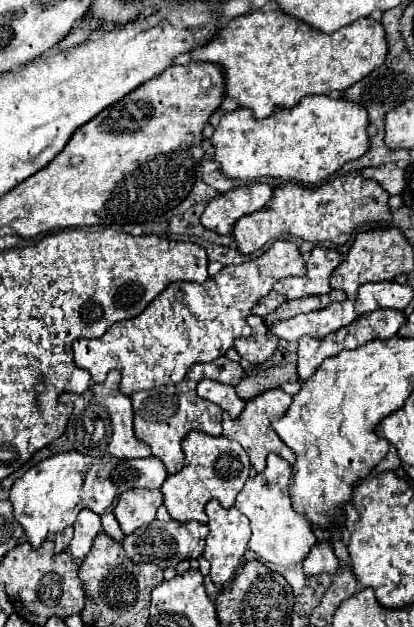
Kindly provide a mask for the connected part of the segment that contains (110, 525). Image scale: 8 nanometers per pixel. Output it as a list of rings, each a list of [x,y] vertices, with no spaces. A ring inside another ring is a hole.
[[[111,512],[103,514],[103,516],[101,516],[101,520],[103,520],[103,532],[105,532],[105,534],[109,534],[113,540],[121,542],[121,540],[125,538],[125,534],[121,532],[121,528],[119,528],[119,524],[115,522],[115,516],[113,516]]]

